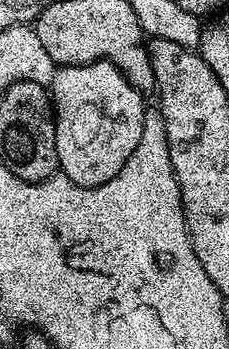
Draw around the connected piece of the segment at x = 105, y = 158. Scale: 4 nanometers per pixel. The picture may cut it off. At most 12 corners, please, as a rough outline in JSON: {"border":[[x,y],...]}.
{"border":[[107,60],[56,67],[58,171],[108,184],[141,142],[144,93]]}

